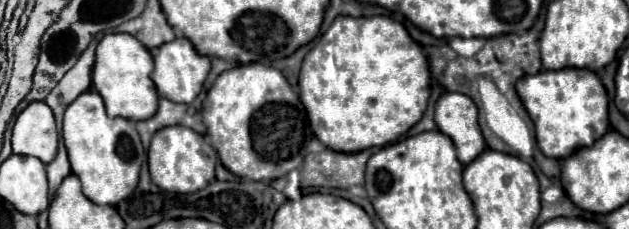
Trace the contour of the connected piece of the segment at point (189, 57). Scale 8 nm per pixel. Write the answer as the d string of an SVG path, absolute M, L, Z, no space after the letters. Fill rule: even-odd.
M177 37L175 41L169 41L167 45L161 45L159 49L155 49L155 69L151 73L151 79L161 97L167 97L169 101L175 101L175 103L189 105L203 89L209 69L211 69L209 57L197 53L197 49L191 45L191 41L187 41L187 37Z

